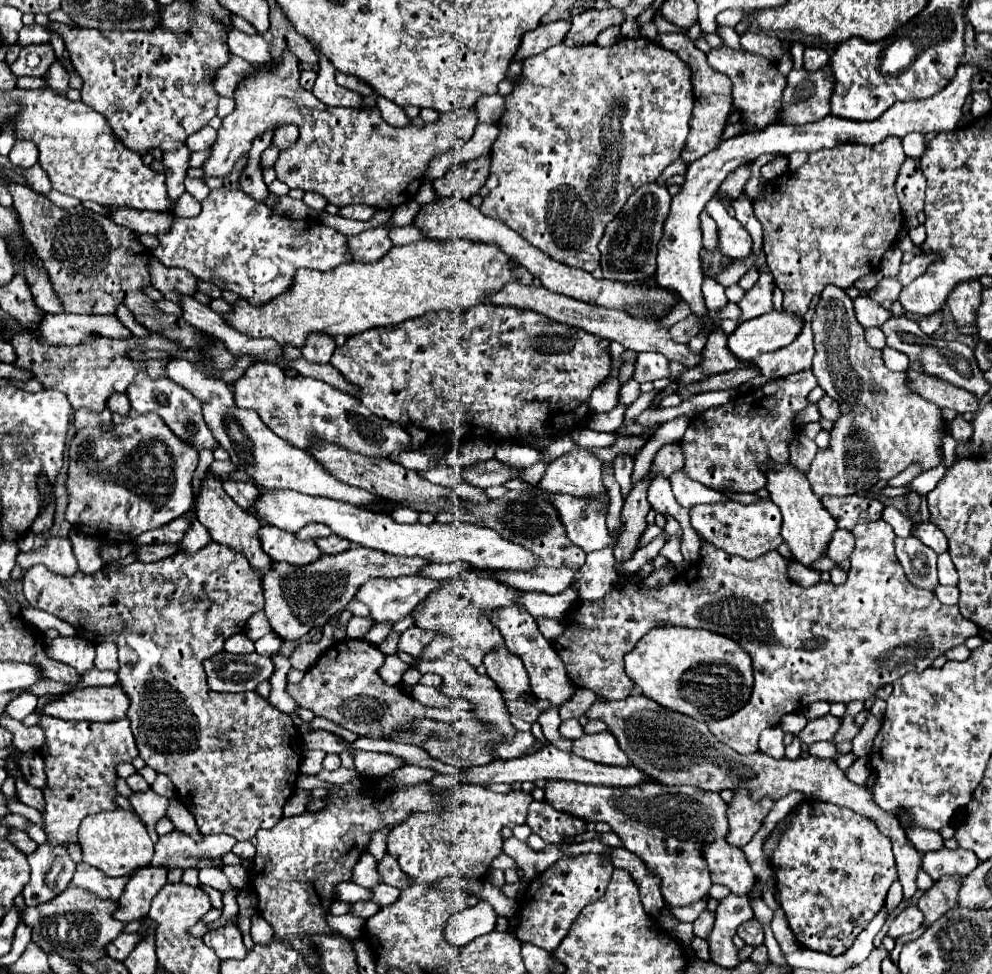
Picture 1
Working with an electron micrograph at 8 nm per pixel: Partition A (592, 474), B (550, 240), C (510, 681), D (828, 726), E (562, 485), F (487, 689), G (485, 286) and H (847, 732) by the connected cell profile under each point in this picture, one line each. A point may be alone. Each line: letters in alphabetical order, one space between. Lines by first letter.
A E
B
C
D
F
G
H

